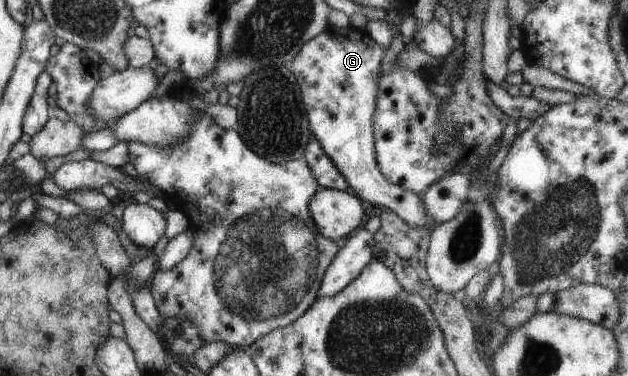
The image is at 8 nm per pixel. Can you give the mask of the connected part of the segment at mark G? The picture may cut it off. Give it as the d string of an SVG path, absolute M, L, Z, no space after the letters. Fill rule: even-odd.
M328 25L318 36L311 38L290 62L288 69L297 78L301 88L301 96L307 108L307 117L313 136L318 139L322 150L333 160L343 177L356 194L364 202L382 206L395 212L410 226L427 228L433 231L438 224L427 213L421 195L404 190L398 185L388 182L379 169L374 136L374 113L379 93L379 82L384 50L368 35L366 30L356 30L351 26L338 28Z

